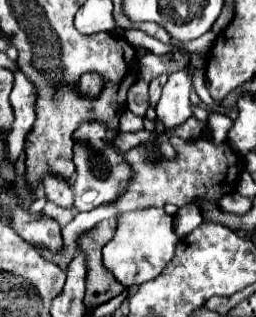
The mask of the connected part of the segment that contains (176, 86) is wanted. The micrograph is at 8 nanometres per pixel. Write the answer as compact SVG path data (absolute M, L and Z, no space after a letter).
M185 69L171 73L169 81L163 87L163 95L157 103L157 115L163 121L165 129L173 129L191 117L189 95L191 95L191 75Z

